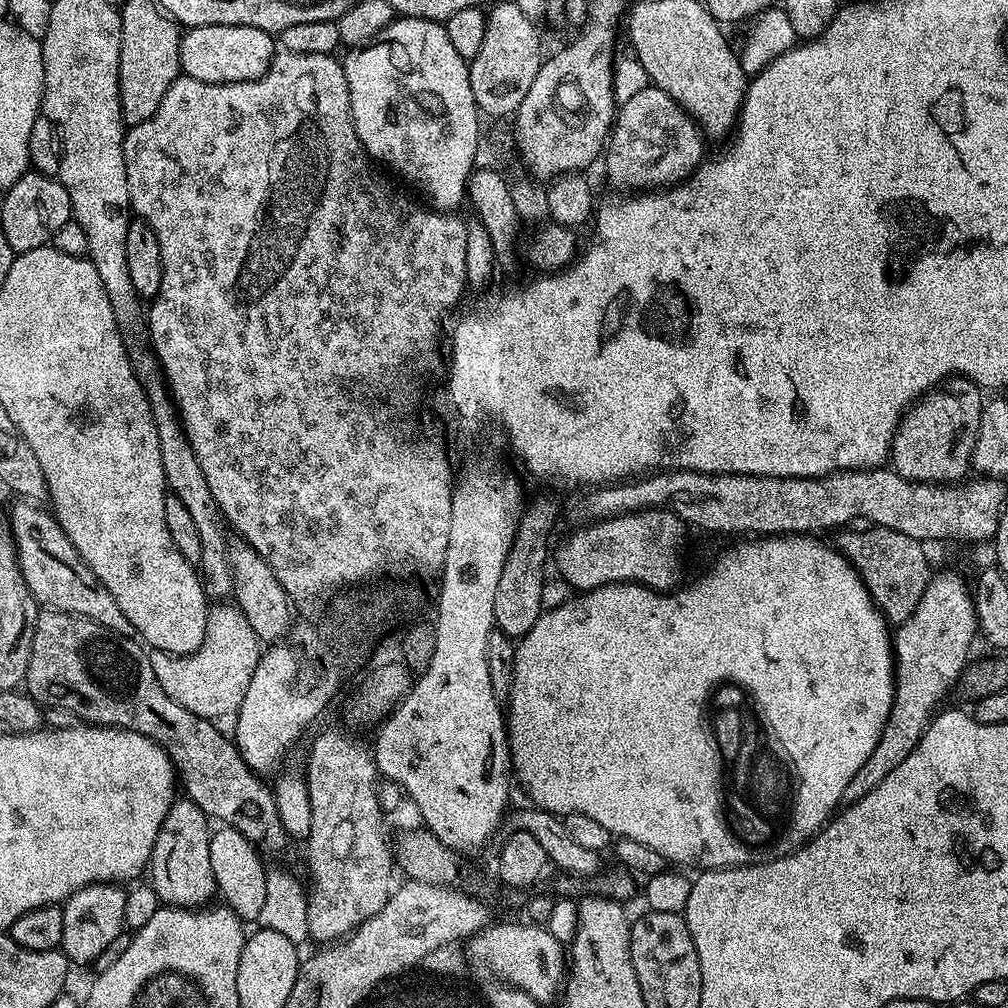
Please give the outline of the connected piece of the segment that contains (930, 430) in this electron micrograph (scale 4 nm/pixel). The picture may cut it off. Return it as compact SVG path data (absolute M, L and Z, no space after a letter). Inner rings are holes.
M967 378L949 379L943 386L924 393L900 418L900 425L892 439L891 467L902 479L922 484L951 485L953 482L963 481L972 468L972 451L976 445L984 401L982 390Z

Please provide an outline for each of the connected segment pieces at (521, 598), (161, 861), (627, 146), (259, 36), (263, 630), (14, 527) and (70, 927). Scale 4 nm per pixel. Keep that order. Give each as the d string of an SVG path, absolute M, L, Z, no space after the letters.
M532 504L525 507L510 554L506 554L506 566L502 566L502 575L494 594L494 624L508 636L525 636L534 626L541 614L542 588L546 579L544 563L549 563L548 531L556 524L556 508L552 504Z
M178 798L173 801L158 830L150 861L150 883L161 903L171 907L197 908L207 905L209 899L215 897L216 883L210 863L211 833L210 818L193 800Z
M647 86L619 107L602 164L608 167L608 176L616 184L633 184L636 190L659 190L687 180L700 167L706 156L704 143L706 137L692 115L670 94Z
M211 24L187 29L180 38L180 71L190 78L198 78L211 84L229 84L230 82L246 82L257 80L272 65L272 58L278 51L277 41L273 33L258 30L254 26L238 26L237 24Z
M239 538L233 539L228 546L228 561L232 567L232 589L234 591L234 604L249 622L260 642L279 642L287 637L293 627L292 620L293 601L288 591L274 578L274 570L266 566L263 558L253 550L248 543Z
M16 502L12 508L11 535L16 543L18 566L22 570L22 578L26 578L26 586L36 599L37 605L53 612L69 612L75 616L85 616L88 620L98 622L104 628L116 632L120 636L136 636L134 626L130 626L130 618L122 614L118 602L110 598L110 590L98 582L98 578L86 566L86 562L74 550L74 542L66 538L62 526L51 511L44 512L39 503Z
M119 883L111 884L87 884L82 890L78 890L74 895L69 896L63 901L64 917L62 918L62 942L60 948L69 961L80 964L91 965L118 938L120 932L125 931L124 911L126 910L126 898L124 897L125 889Z

